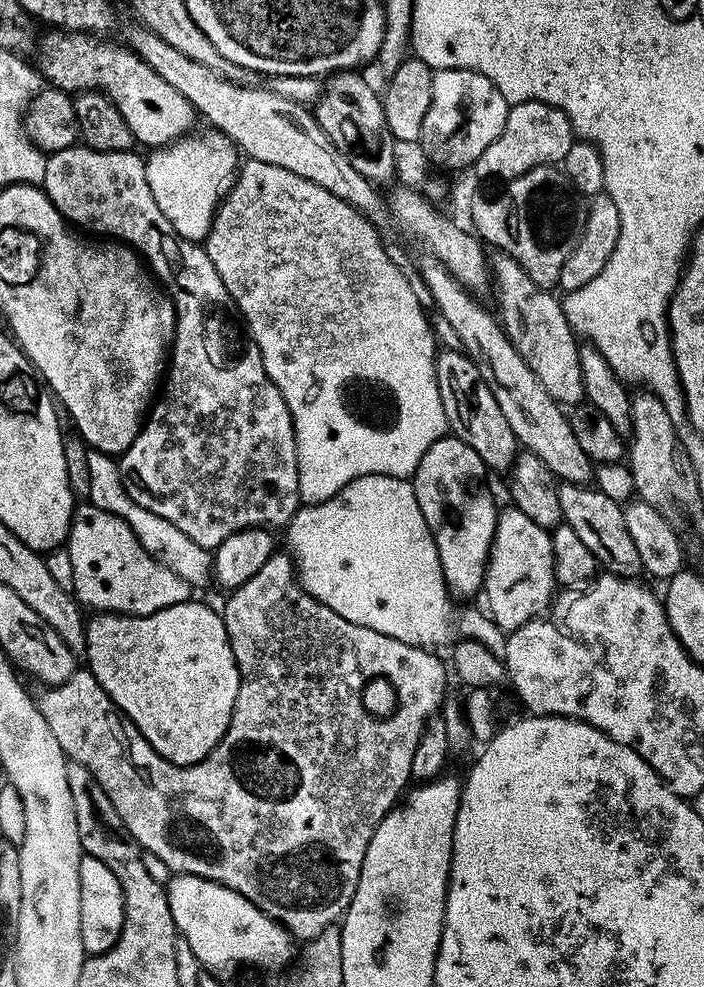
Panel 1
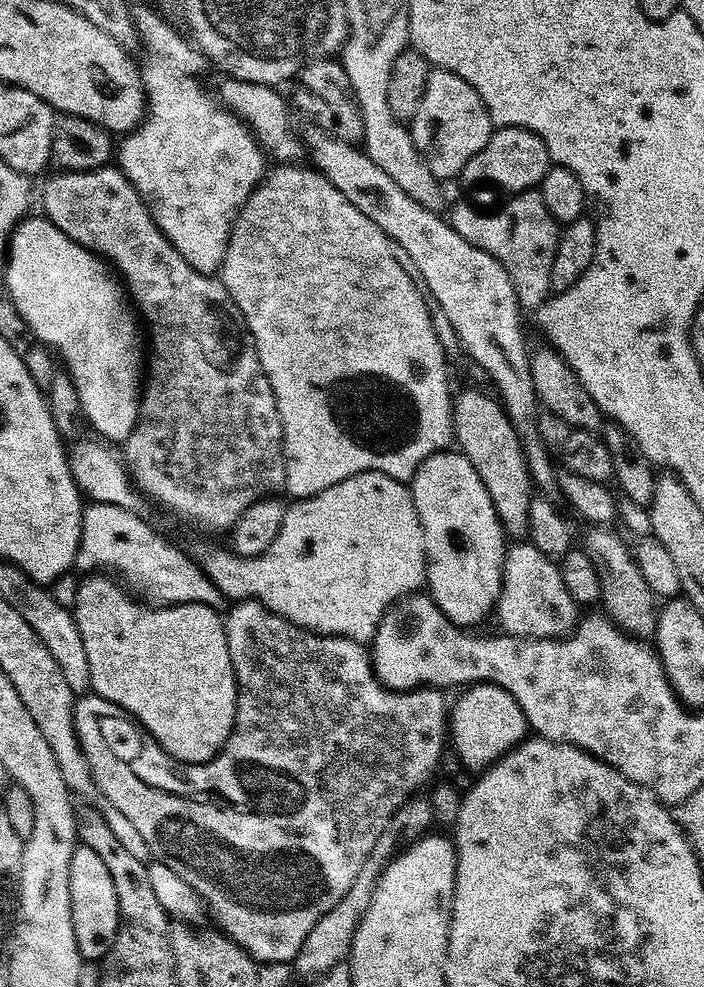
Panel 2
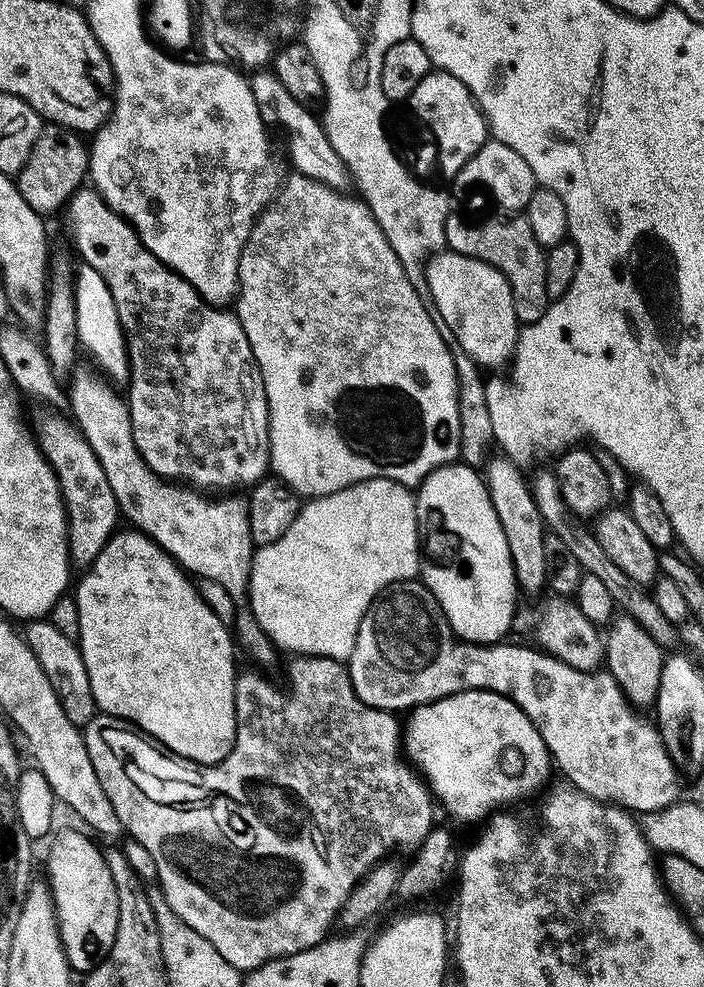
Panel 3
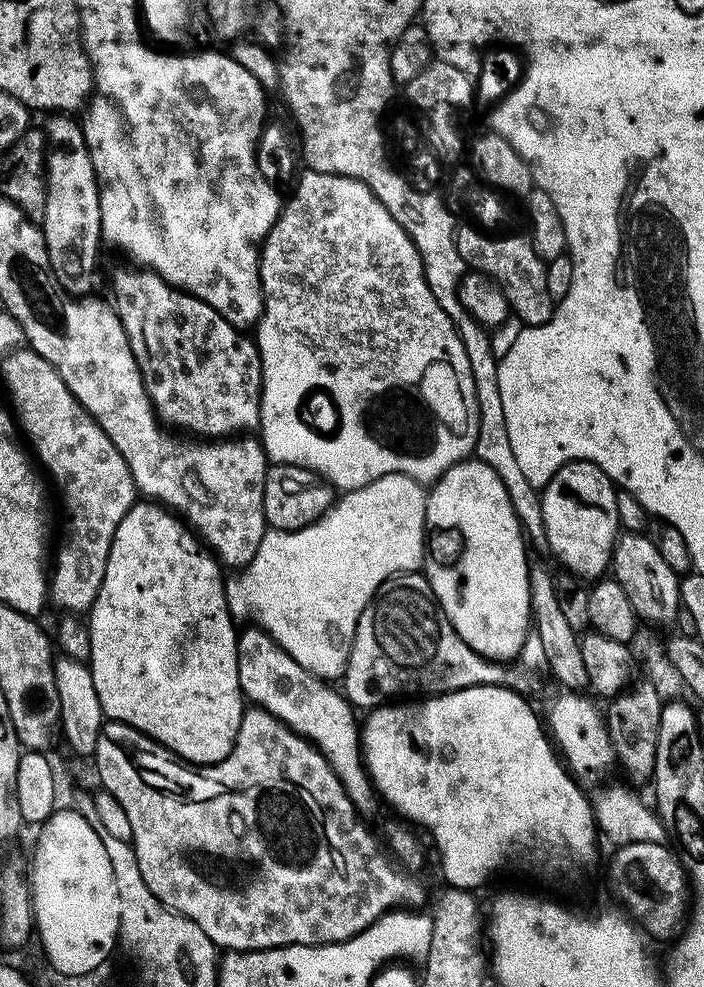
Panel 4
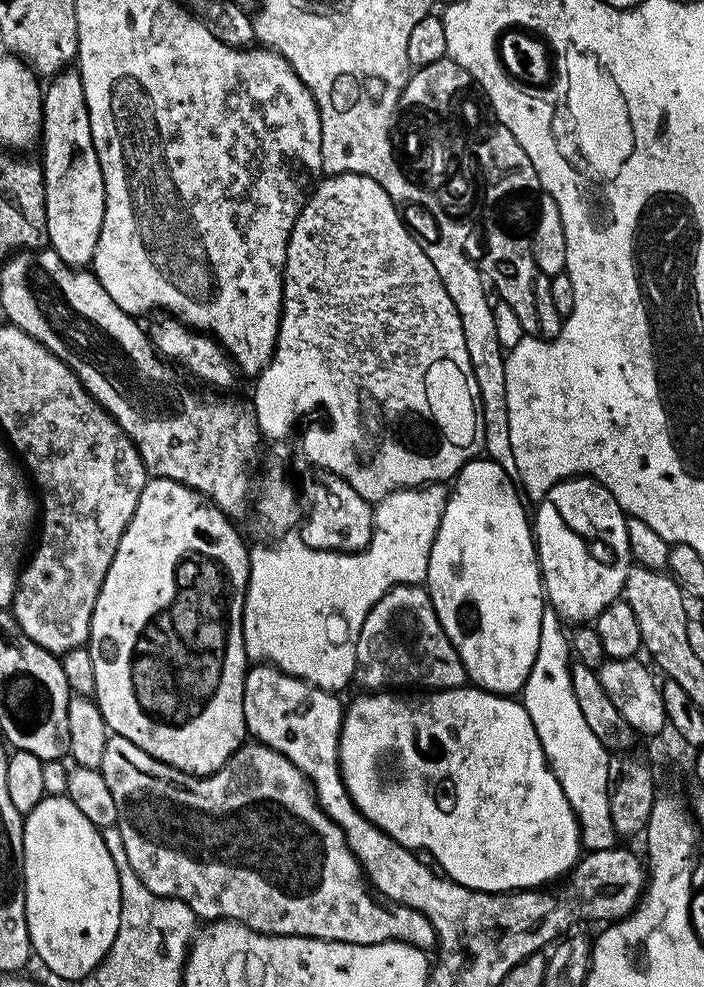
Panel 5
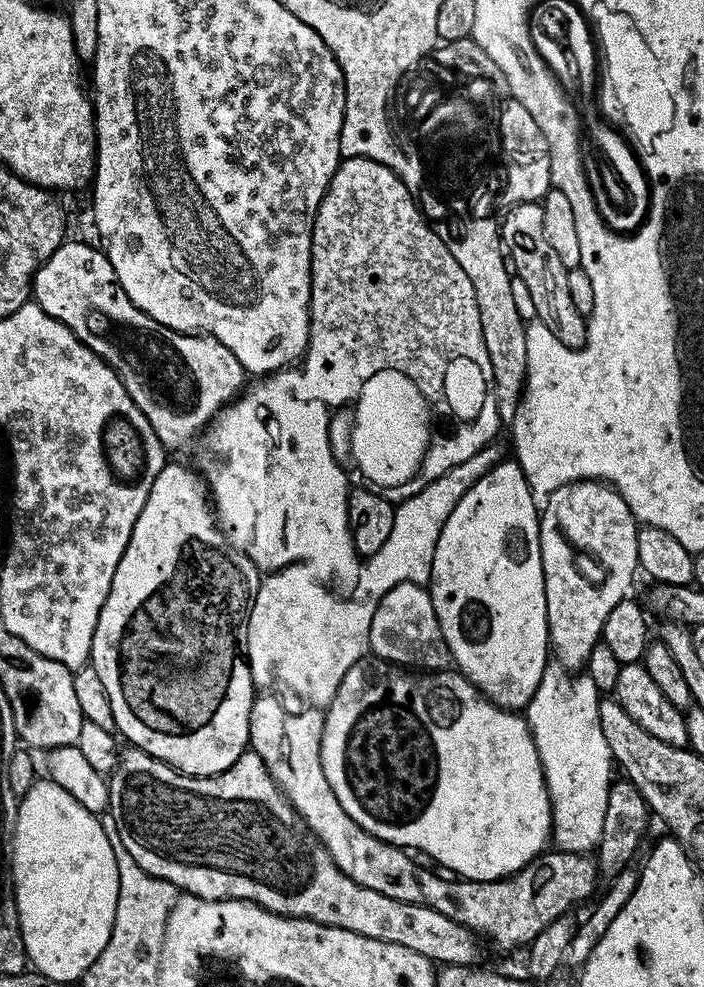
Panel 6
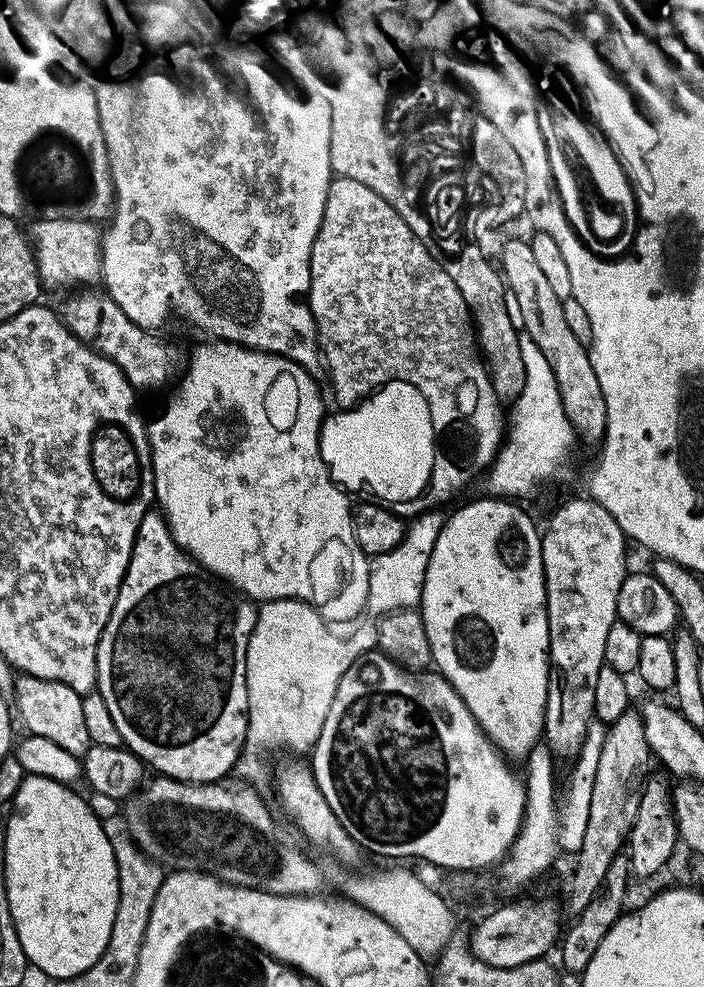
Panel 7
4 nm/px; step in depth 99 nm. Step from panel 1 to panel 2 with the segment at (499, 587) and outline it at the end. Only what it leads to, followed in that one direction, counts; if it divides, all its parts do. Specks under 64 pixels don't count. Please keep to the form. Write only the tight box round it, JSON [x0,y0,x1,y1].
[495,542,578,640]

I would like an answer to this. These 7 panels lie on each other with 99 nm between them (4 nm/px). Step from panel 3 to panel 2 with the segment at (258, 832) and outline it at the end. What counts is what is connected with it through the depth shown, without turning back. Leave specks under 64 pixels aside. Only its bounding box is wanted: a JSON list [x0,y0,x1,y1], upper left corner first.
[74,600,450,964]

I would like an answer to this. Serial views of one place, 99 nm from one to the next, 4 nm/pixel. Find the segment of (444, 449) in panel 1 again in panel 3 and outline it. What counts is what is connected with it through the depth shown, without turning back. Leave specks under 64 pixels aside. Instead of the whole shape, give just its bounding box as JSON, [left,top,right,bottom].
[414,462,518,644]

